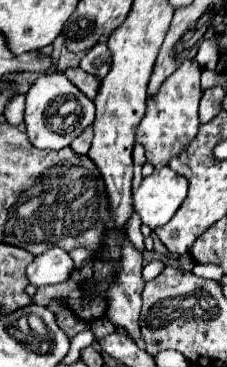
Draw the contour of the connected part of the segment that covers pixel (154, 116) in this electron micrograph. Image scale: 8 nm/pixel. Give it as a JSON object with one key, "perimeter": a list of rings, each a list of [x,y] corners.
{"perimeter":[[[186,60],[180,64],[180,68],[176,72],[172,72],[164,80],[158,94],[148,98],[146,114],[140,120],[140,124],[136,126],[136,142],[140,142],[144,146],[146,160],[150,164],[154,164],[156,170],[166,168],[168,162],[174,156],[182,154],[188,148],[188,144],[194,140],[194,136],[198,134],[198,128],[200,128],[198,107],[202,96],[201,74],[202,68],[194,60]]]}

